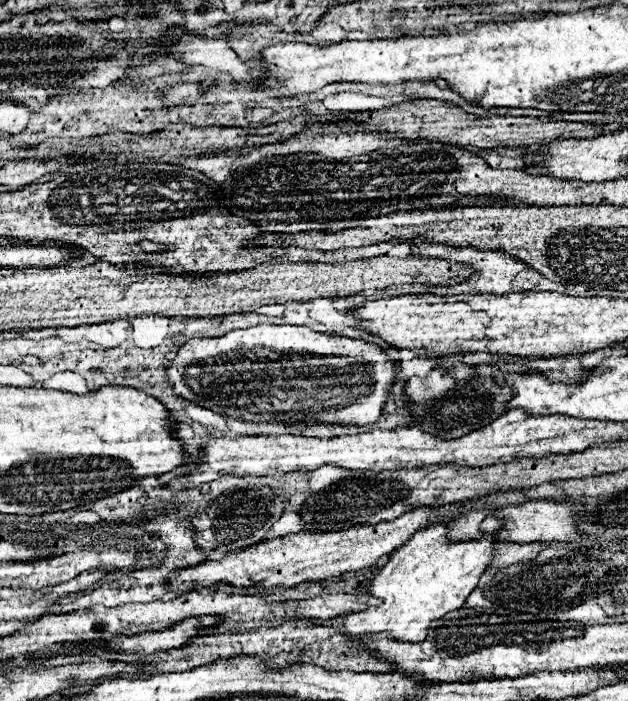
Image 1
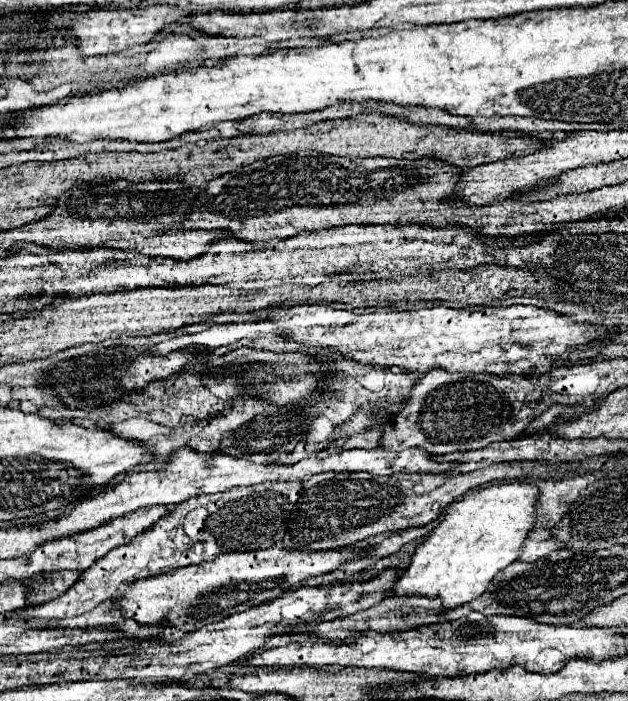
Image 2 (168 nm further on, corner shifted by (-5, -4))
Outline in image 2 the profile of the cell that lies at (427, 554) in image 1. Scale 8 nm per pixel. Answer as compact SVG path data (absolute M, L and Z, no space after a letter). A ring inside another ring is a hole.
M515 481L495 483L455 501L441 525L417 547L411 565L397 579L395 595L439 597L445 609L455 609L483 595L493 577L519 559L519 551L535 523L537 499L539 489L535 485Z

